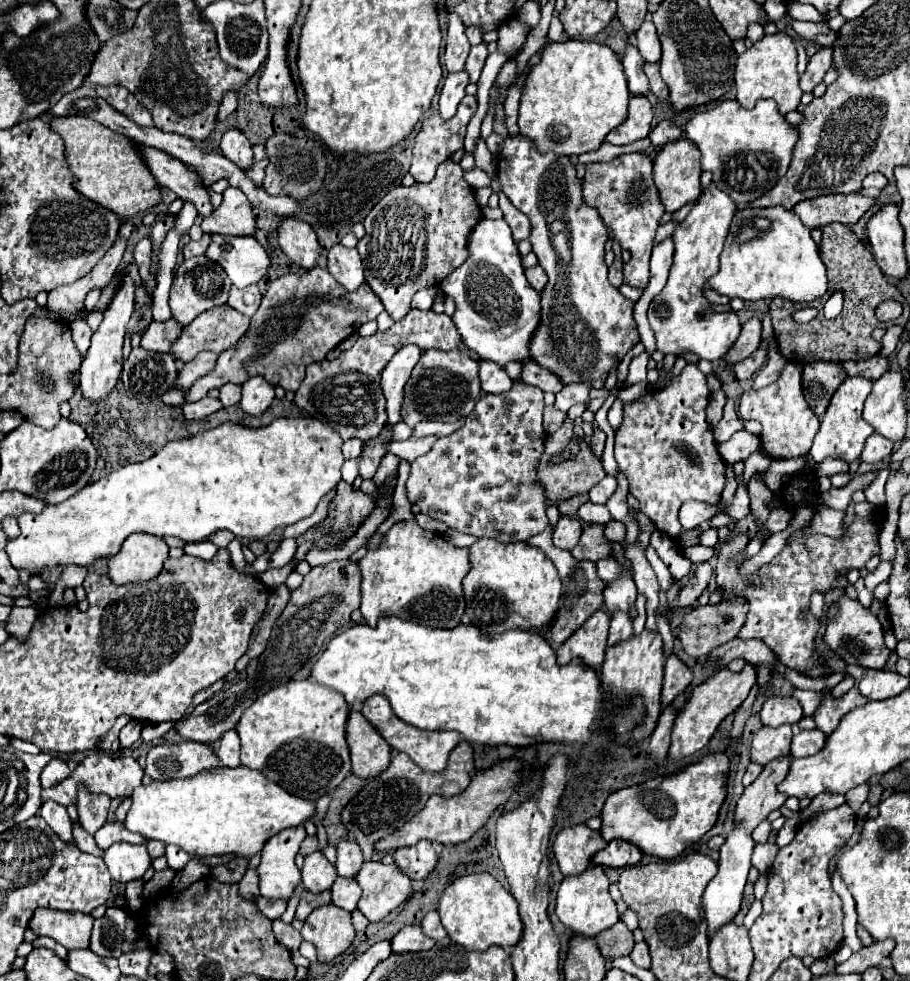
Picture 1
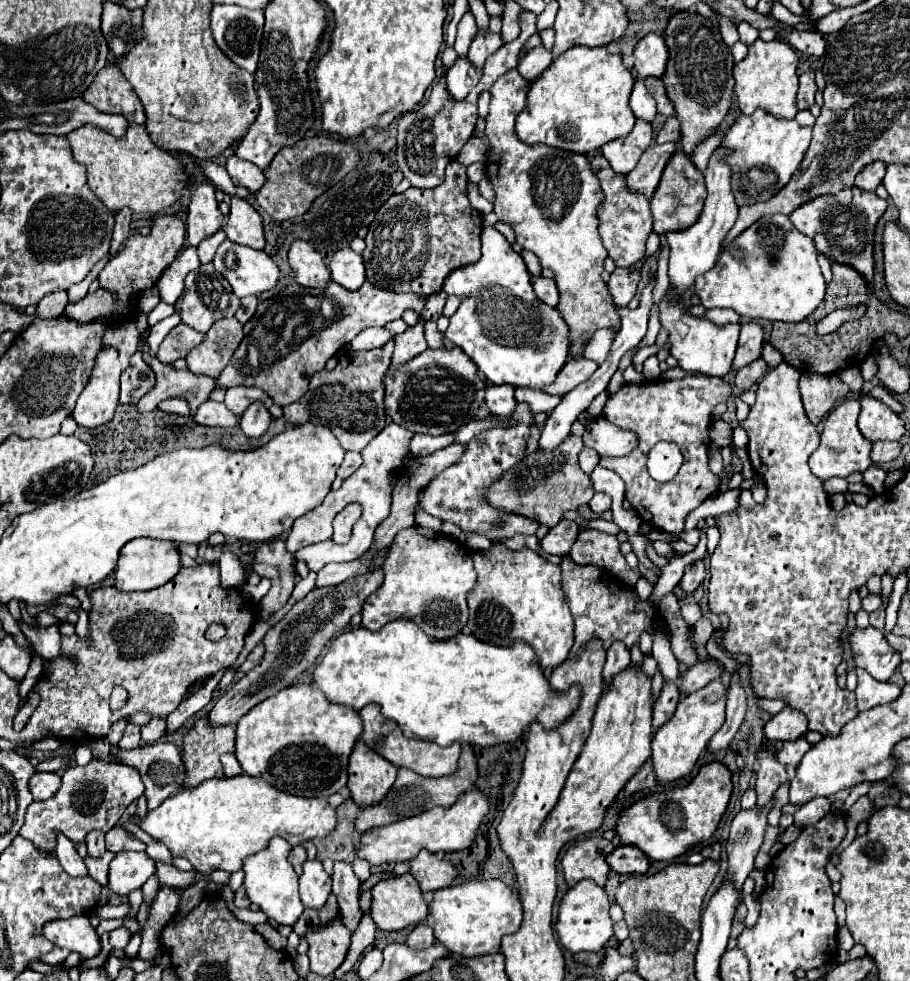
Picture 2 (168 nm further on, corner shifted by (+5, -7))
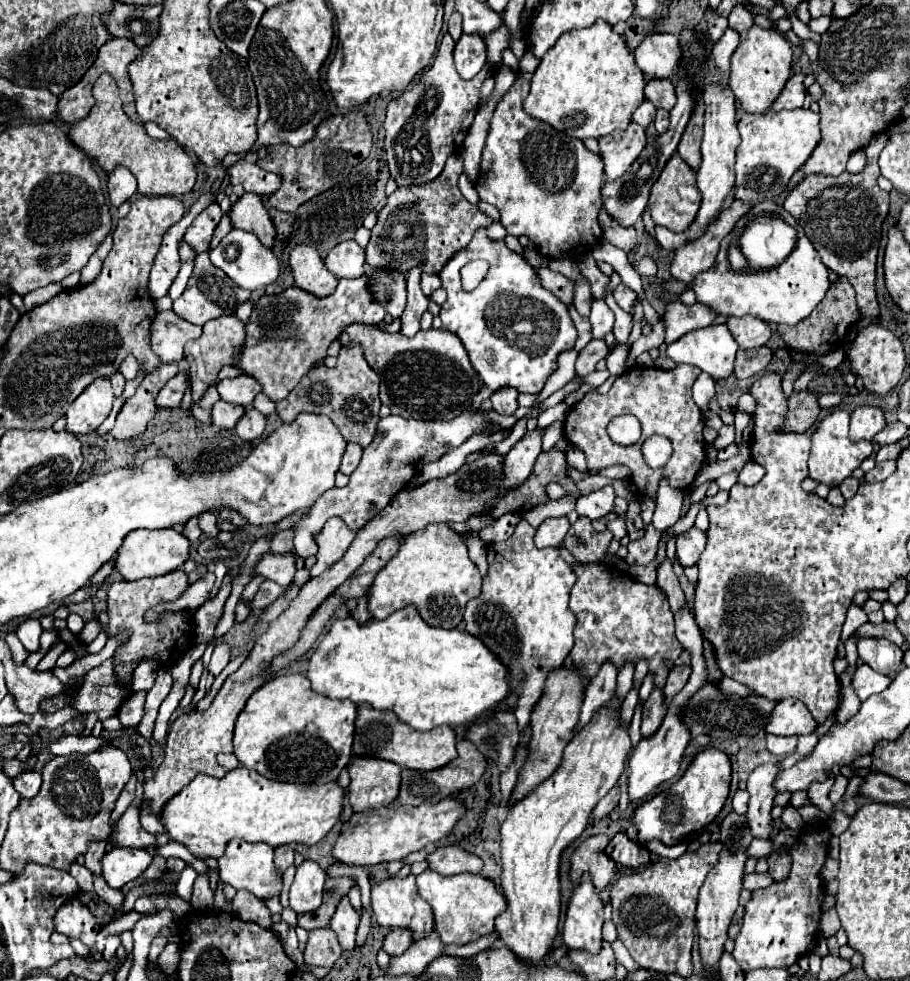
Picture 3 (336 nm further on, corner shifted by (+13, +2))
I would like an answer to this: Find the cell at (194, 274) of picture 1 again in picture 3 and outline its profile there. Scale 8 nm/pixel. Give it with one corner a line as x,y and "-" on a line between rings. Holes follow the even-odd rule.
199,254
195,258
195,270
187,282
187,290
183,292
183,296
179,300
173,302
173,310
187,322
191,324
199,324
203,326
205,322
225,316
225,314
235,314
237,306
249,300
249,290
239,288
223,270
215,268
209,260
209,254

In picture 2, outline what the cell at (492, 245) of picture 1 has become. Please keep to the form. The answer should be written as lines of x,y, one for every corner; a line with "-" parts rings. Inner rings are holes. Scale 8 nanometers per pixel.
483,227
481,243
483,243
481,259
469,267
461,267
453,271
453,275
445,279
443,291
447,295
461,297
461,305
455,311
455,315
451,315
445,337
469,355
469,359
479,367
479,371
485,375
489,383
495,385
511,383
511,385
521,385
531,389
543,389
555,379
557,371
563,367
567,359
569,335
567,335
565,321
561,319
555,307
549,307
535,297
531,289
531,275
521,255
511,249
509,241
495,227

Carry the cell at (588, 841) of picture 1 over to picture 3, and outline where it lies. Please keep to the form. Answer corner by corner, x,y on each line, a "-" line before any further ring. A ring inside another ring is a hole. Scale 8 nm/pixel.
603,834
587,838
571,856
571,880
579,884
581,876
587,872
593,876
593,886
597,890
603,890
611,878
617,872
617,864
607,858
605,848
609,844
609,838

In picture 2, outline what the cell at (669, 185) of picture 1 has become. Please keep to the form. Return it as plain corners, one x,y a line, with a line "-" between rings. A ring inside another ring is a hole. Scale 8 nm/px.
677,149
669,163
663,169
661,181
653,193
651,199
651,213
653,213
653,231
655,233
669,233
669,231
679,231
689,227
689,223
697,221
697,215
701,213
705,201
705,183
703,175
697,171
693,161
683,149

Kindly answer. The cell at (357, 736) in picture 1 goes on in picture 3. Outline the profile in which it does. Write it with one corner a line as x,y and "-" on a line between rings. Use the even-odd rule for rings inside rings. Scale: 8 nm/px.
353,758
349,764
349,800
355,812
389,806
399,796
401,768
375,758

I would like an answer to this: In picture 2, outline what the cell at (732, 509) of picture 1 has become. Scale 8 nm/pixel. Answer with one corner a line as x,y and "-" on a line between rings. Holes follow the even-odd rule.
735,487
727,493
715,493
713,497
709,497
705,503
701,503
693,513
687,515
687,521
685,521
685,529
681,533
675,533
669,537
667,543
677,543
681,541
681,537
689,531
693,531
697,527
697,523
705,517
719,517
723,513
733,513
737,511
739,507
739,497
741,497
741,489

